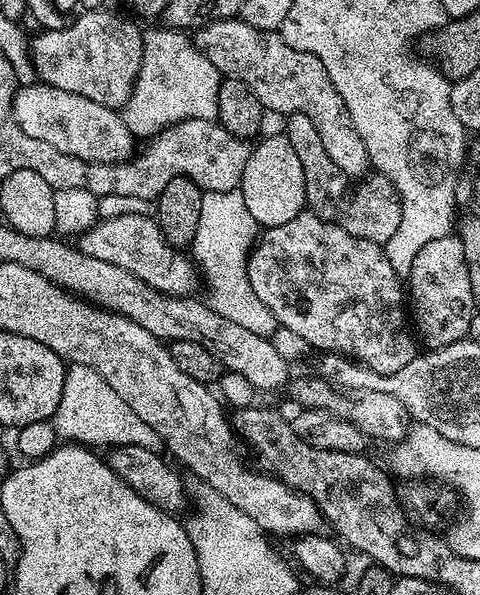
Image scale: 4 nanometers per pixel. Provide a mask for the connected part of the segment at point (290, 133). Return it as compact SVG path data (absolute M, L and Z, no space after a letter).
M294 112L291 116L285 117L284 123L284 133L288 141L292 142L292 147L300 158L301 169L304 170L309 211L315 212L321 220L340 226L340 230L348 230L348 234L356 238L364 238L373 244L385 246L388 238L396 234L396 226L400 226L402 217L402 202L392 182L380 174L374 174L361 182L352 183L351 177L344 175L336 166L336 162L328 158L328 150L324 150L324 142L320 142L316 126L312 126L312 122L304 118L304 114Z

